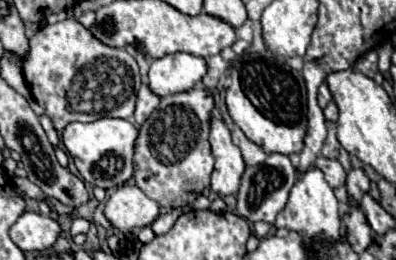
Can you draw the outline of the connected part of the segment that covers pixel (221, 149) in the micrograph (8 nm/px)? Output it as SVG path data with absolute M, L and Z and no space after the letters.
M218 114L212 118L210 144L212 144L212 154L216 158L210 188L220 198L236 196L240 190L240 178L244 174L246 164L240 154L240 148L234 146L234 142L230 140L230 130L226 128L226 124Z

